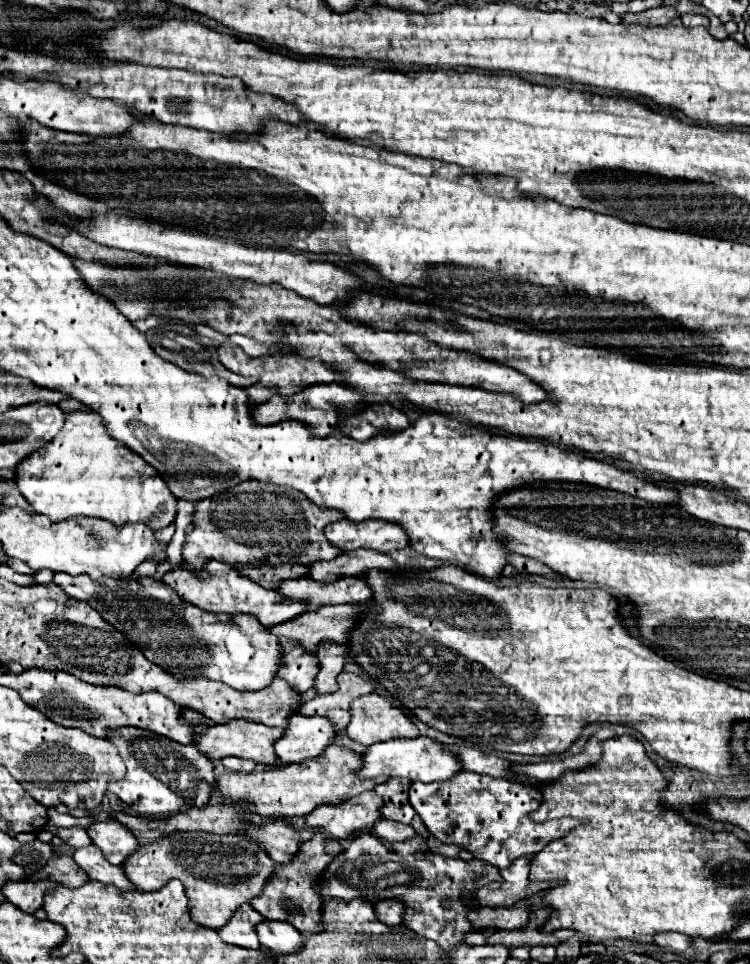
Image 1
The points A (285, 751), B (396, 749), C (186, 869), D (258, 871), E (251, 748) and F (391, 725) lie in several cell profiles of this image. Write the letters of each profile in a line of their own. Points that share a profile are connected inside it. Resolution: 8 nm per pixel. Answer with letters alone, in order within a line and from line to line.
A
B
C D
E
F

